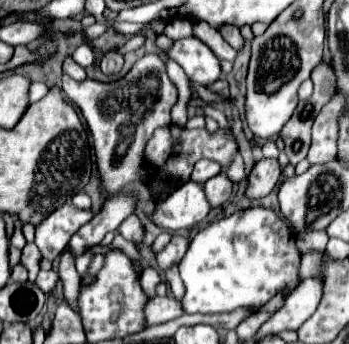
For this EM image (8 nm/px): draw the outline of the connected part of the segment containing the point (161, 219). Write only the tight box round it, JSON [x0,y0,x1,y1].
[150,181,210,233]

